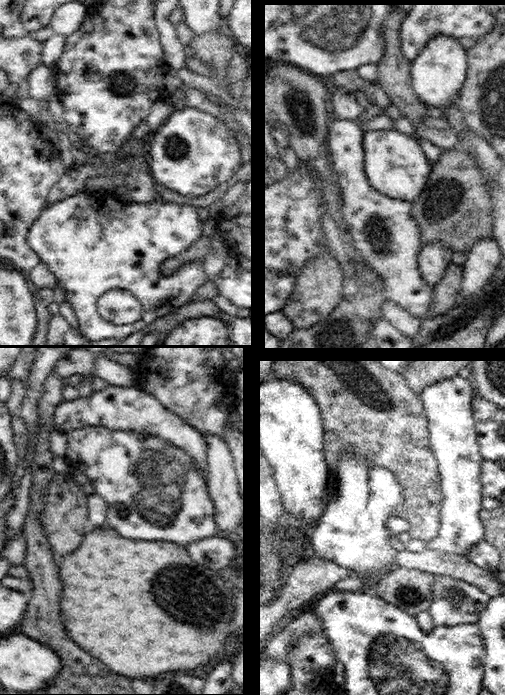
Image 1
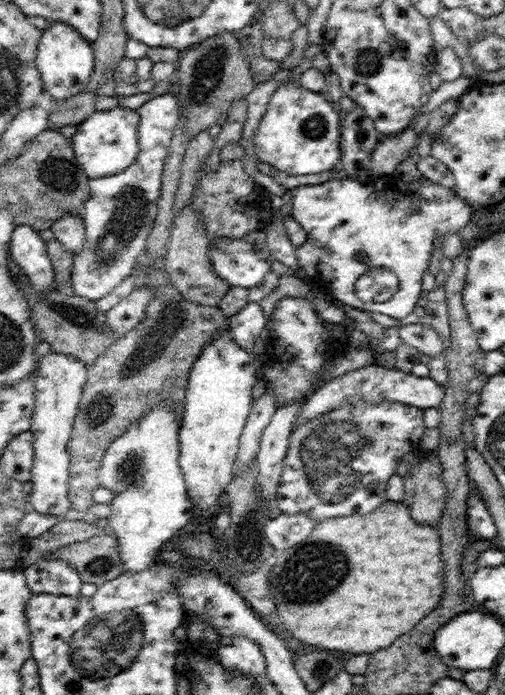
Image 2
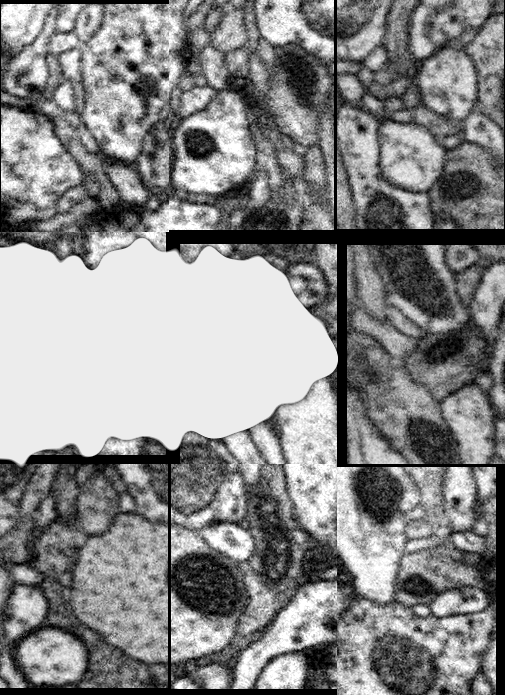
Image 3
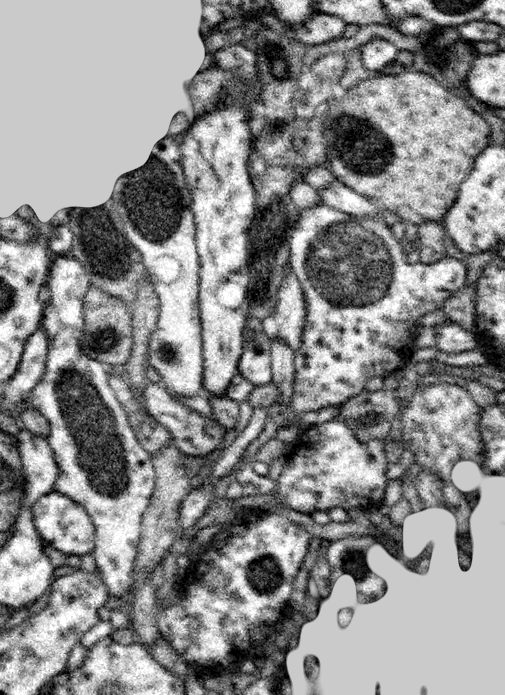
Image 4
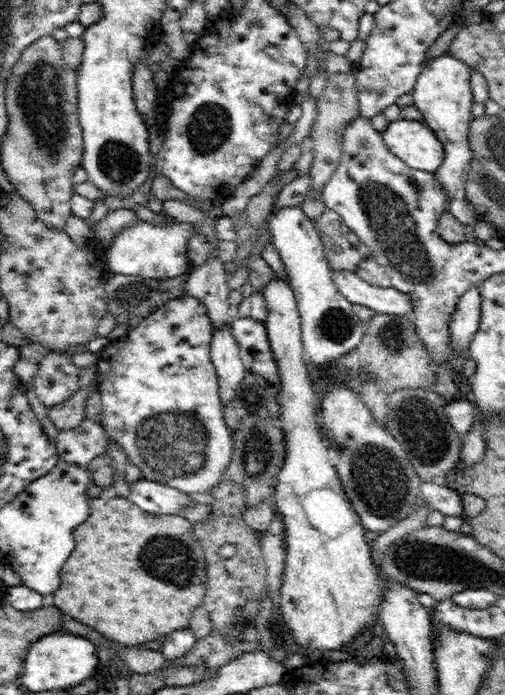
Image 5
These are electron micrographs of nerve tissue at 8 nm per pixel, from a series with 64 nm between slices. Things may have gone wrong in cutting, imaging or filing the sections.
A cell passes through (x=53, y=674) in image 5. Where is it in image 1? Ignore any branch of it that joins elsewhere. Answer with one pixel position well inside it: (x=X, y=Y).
(x=21, y=665)

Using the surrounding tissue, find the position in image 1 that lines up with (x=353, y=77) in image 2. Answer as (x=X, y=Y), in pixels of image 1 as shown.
(x=139, y=98)

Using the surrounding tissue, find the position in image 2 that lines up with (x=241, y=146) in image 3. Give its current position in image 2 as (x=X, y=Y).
(x=269, y=129)

